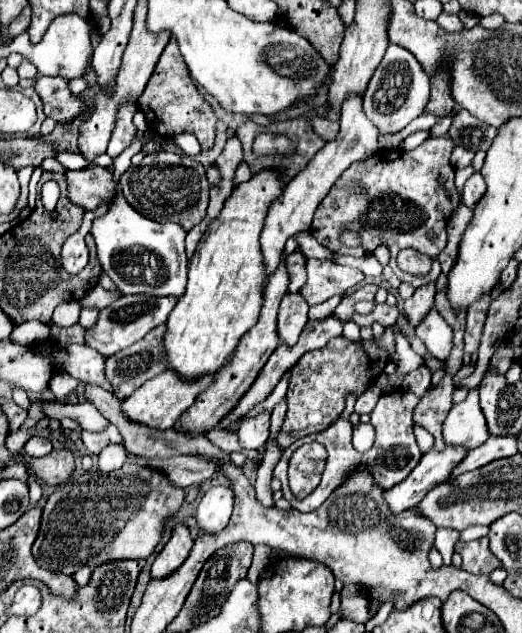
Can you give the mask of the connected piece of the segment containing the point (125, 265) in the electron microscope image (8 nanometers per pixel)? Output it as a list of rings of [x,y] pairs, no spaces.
[[[117,188],[107,214],[95,218],[91,234],[95,238],[97,256],[103,270],[123,294],[145,292],[151,296],[183,296],[187,284],[187,232],[179,224],[159,224],[141,216],[133,206],[129,206]]]

